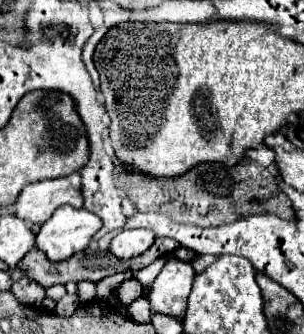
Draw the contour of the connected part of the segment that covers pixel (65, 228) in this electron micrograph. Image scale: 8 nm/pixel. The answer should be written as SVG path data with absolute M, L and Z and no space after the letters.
M63 205L41 225L37 235L37 249L45 251L53 263L65 261L73 253L83 251L101 225L101 217L87 211L85 207L75 209Z

